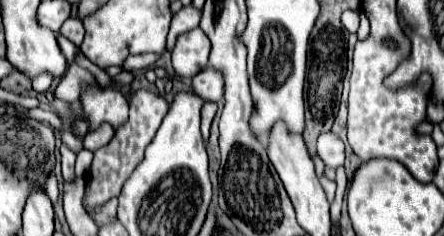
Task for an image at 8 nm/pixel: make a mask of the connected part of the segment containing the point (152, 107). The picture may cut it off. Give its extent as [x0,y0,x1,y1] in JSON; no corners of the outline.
[85,89,169,207]

